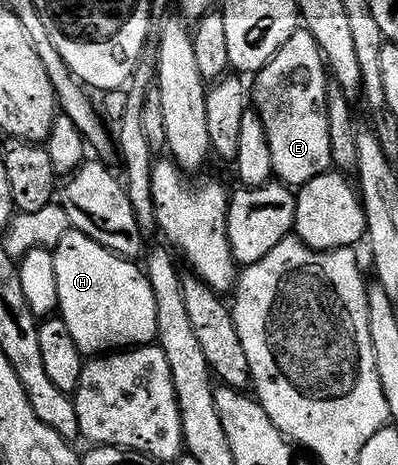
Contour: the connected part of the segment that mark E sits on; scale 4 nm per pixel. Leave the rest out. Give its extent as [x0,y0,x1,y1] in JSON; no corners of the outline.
[251,29,330,185]

